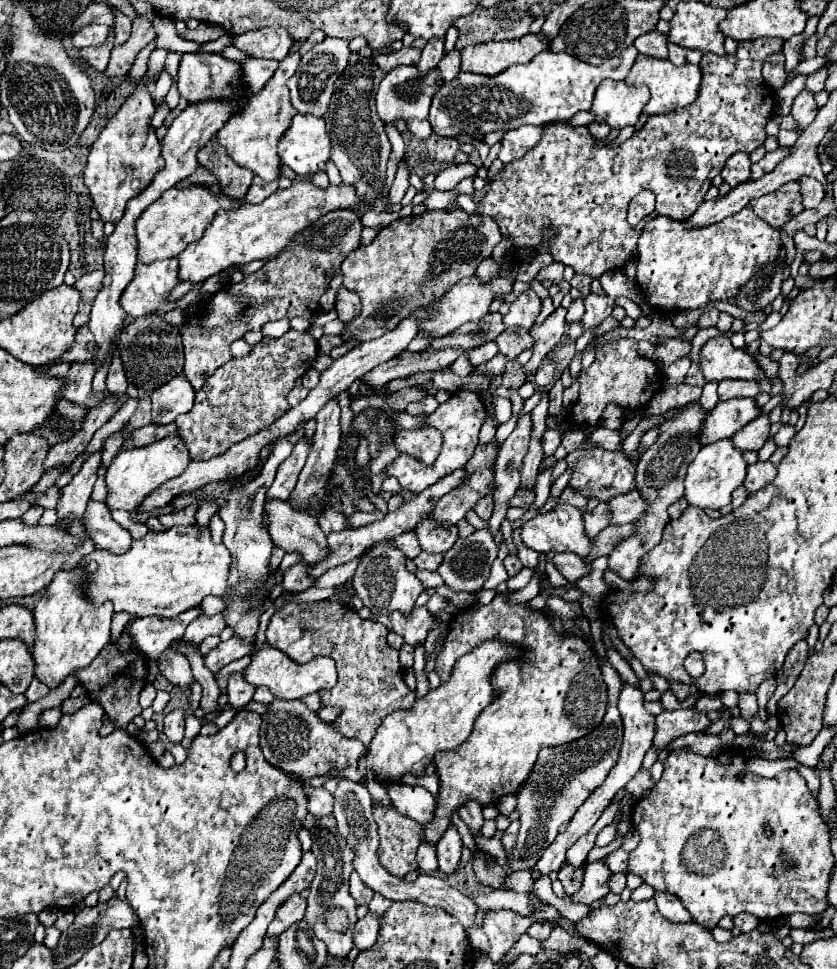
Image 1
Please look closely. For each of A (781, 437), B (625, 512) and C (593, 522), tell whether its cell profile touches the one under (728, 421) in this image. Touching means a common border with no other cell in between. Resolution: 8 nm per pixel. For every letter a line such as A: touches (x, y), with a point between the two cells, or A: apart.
A: apart
B: apart
C: apart

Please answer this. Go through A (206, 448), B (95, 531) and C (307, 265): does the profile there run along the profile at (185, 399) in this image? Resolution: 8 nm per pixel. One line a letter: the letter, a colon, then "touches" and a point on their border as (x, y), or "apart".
A: touches (188, 411)
B: apart
C: touches (189, 382)

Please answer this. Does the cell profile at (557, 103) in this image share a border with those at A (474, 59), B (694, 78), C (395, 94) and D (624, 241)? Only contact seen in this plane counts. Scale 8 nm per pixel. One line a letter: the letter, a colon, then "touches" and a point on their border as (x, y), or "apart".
A: touches (506, 69)
B: touches (631, 66)
C: touches (430, 106)
D: touches (554, 121)

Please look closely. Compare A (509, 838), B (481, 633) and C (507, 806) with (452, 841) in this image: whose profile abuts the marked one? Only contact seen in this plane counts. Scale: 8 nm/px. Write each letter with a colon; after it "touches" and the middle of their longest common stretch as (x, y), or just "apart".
A: apart
B: touches (443, 834)
C: apart

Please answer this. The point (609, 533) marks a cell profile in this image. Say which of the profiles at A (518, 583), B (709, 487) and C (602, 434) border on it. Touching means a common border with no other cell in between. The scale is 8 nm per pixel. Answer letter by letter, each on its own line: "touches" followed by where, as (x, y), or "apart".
A: apart
B: apart
C: apart

